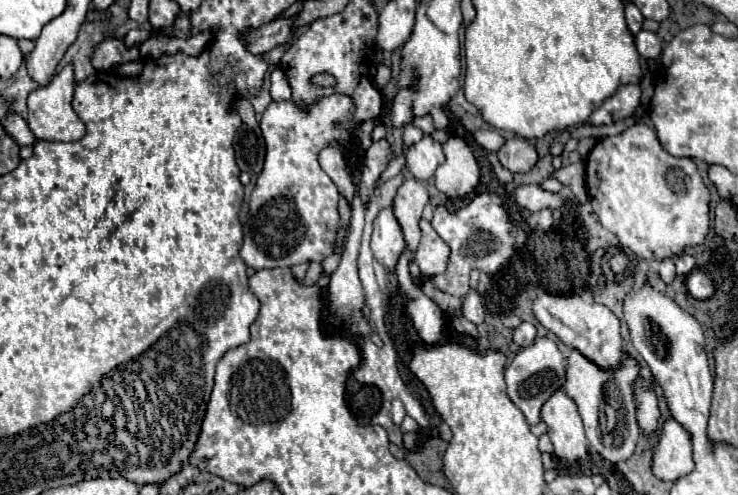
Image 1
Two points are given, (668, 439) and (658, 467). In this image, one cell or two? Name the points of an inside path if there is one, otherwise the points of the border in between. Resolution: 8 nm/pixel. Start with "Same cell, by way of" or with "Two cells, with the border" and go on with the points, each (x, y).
Same cell, by way of (666, 453)

